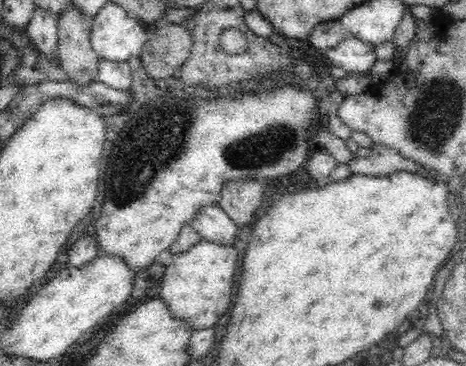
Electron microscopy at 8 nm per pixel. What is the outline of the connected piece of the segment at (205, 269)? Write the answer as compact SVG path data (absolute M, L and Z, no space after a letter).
M202 239L188 250L173 256L172 263L165 266L159 297L166 303L172 318L183 318L193 330L210 328L222 314L233 305L234 272L238 253L233 244L220 246Z

